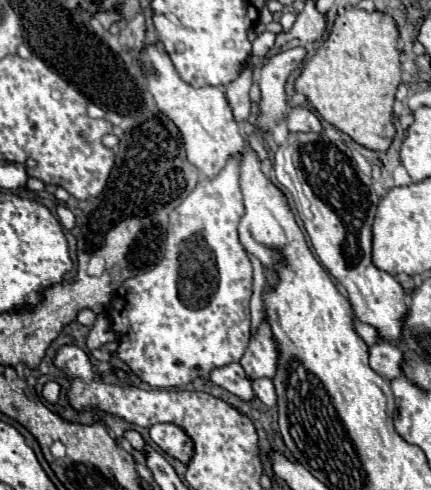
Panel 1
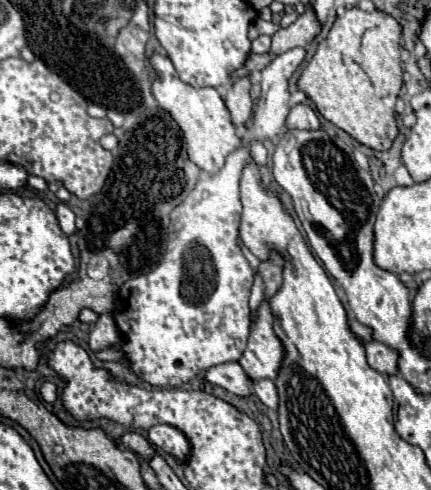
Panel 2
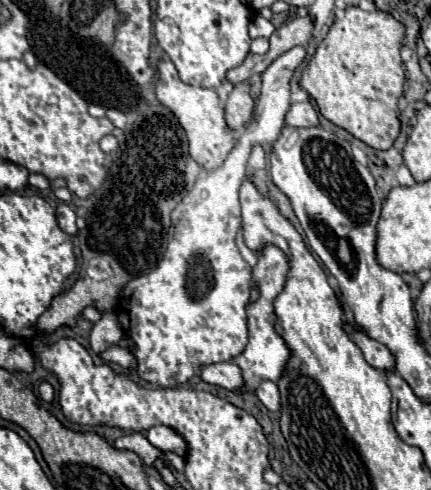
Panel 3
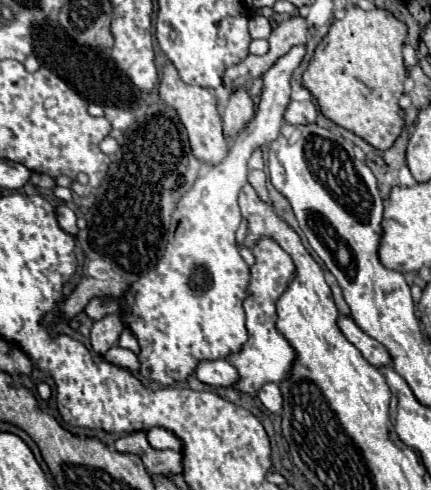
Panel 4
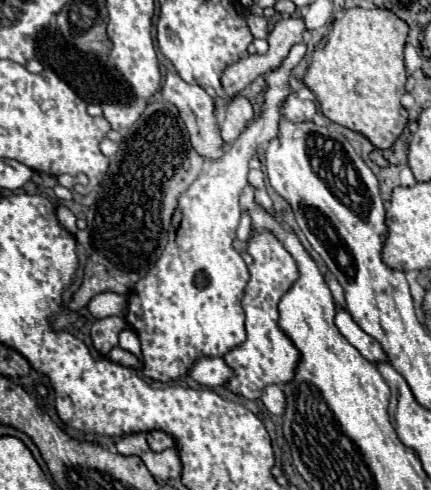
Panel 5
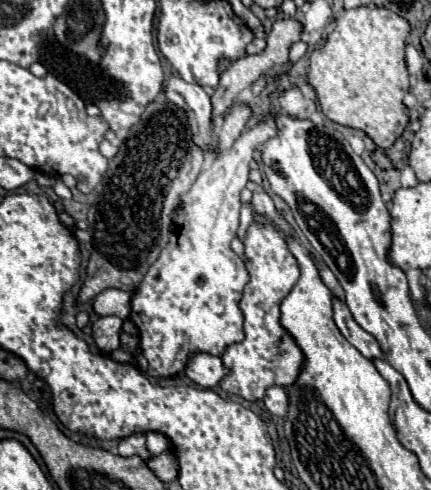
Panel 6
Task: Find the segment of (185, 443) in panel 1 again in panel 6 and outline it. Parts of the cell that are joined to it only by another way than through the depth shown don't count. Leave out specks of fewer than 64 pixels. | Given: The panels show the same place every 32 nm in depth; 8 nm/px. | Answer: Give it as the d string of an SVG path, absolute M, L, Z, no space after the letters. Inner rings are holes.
M148 432L148 434L146 434L146 446L148 446L148 450L150 450L152 454L162 454L162 452L168 450L172 444L170 444L170 440L168 440L164 434L160 434L160 432Z

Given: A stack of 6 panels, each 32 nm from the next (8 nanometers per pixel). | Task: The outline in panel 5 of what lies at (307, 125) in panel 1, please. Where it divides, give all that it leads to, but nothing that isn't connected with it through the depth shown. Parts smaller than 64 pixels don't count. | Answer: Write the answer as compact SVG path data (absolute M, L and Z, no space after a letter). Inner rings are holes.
M290 94L288 100L282 106L282 116L286 120L292 120L294 124L296 122L312 122L314 114L316 114L314 102L310 102L310 100L298 100L294 94Z

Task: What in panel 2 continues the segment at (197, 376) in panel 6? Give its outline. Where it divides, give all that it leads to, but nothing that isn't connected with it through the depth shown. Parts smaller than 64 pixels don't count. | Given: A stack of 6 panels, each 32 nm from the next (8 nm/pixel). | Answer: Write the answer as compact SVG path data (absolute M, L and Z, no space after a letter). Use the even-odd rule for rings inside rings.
M228 362L228 364L220 364L220 366L210 368L206 372L206 380L210 384L220 386L236 396L242 396L242 398L248 398L252 394L252 390L250 390L252 384L238 362Z

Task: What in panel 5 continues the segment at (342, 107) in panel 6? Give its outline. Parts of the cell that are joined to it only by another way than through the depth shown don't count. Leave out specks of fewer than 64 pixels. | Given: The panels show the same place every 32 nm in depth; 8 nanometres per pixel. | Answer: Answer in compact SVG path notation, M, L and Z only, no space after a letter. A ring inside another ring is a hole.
M350 8L344 12L340 20L332 22L332 30L316 46L314 60L304 76L304 84L314 92L320 110L326 118L366 136L380 150L390 148L408 122L408 112L400 106L400 98L406 92L404 84L408 78L402 56L406 36L408 36L408 24L400 20L394 12L384 8L372 8L372 10Z

